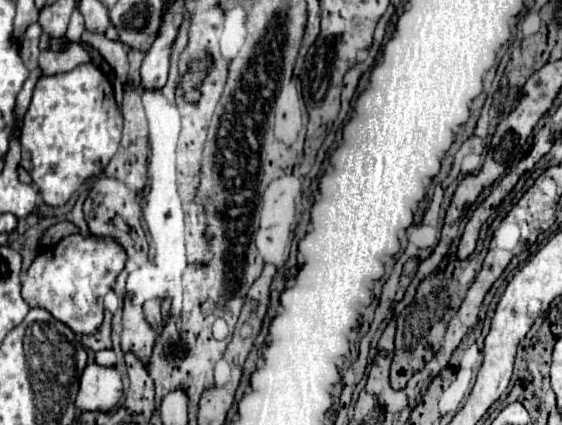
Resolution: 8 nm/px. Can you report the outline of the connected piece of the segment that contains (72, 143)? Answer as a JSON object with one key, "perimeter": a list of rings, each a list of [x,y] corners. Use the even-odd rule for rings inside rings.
{"perimeter":[[[93,62],[67,74],[39,78],[21,128],[21,166],[39,186],[47,206],[63,206],[85,180],[109,164],[119,148],[121,130],[123,114],[115,102],[113,86]]]}

